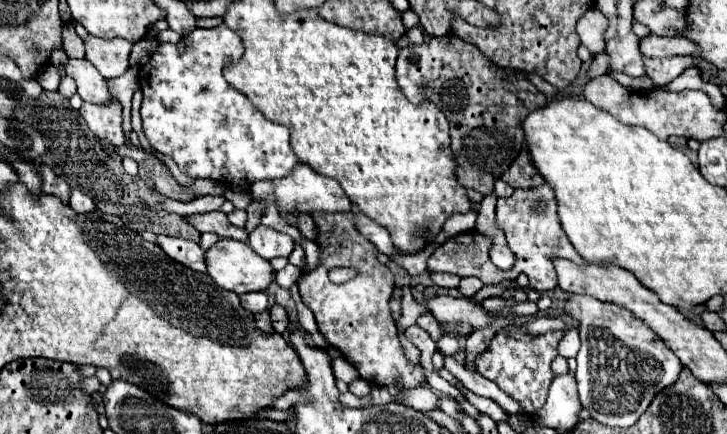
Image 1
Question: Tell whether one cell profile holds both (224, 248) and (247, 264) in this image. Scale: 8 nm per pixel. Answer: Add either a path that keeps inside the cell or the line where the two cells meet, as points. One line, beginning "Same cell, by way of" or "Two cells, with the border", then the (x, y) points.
Same cell, by way of (237, 253)

